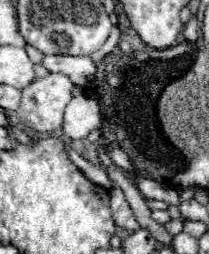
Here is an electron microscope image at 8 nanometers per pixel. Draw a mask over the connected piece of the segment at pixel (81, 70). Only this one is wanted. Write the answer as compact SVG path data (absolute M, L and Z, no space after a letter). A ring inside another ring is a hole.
M43 56L41 66L49 72L63 72L79 86L85 86L95 78L95 64L89 58L75 56Z

